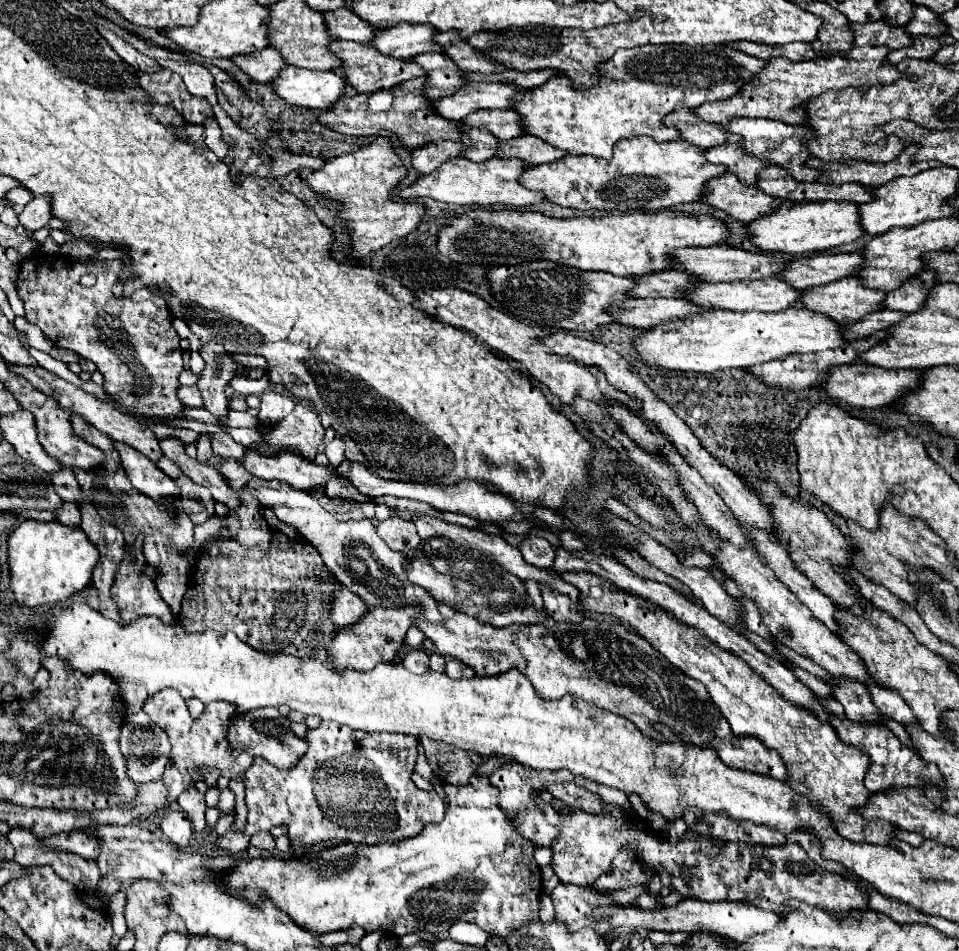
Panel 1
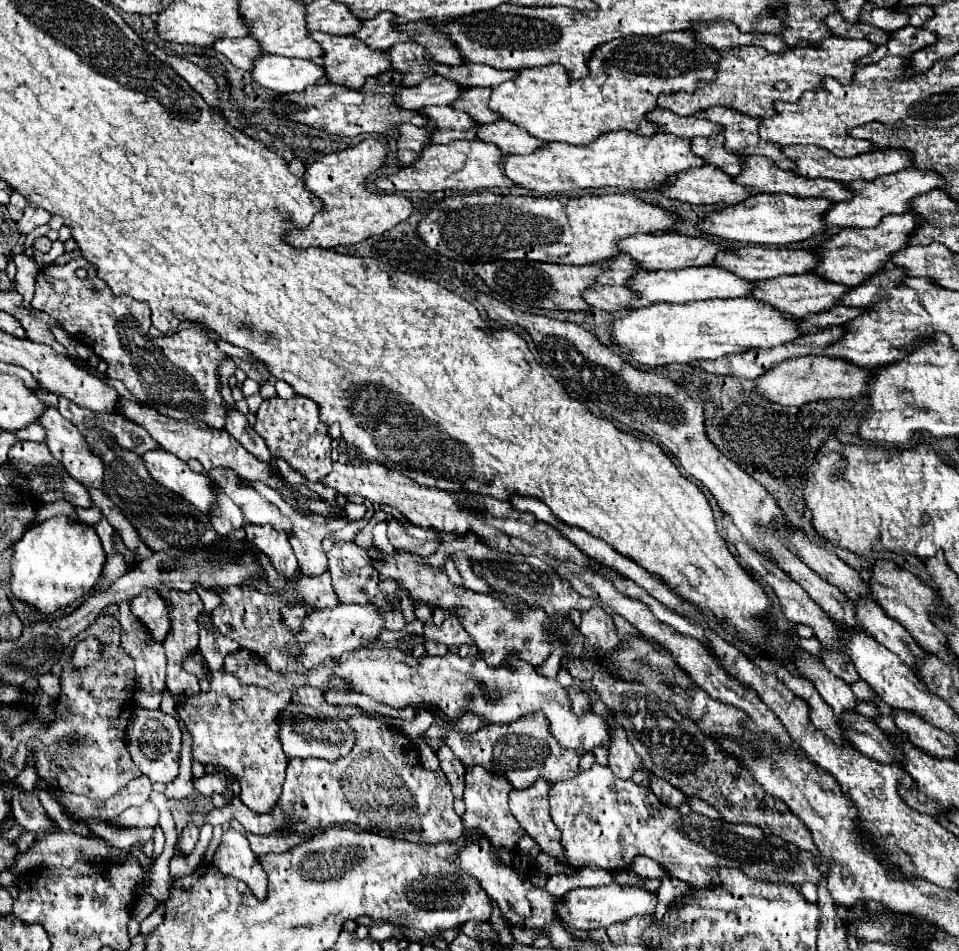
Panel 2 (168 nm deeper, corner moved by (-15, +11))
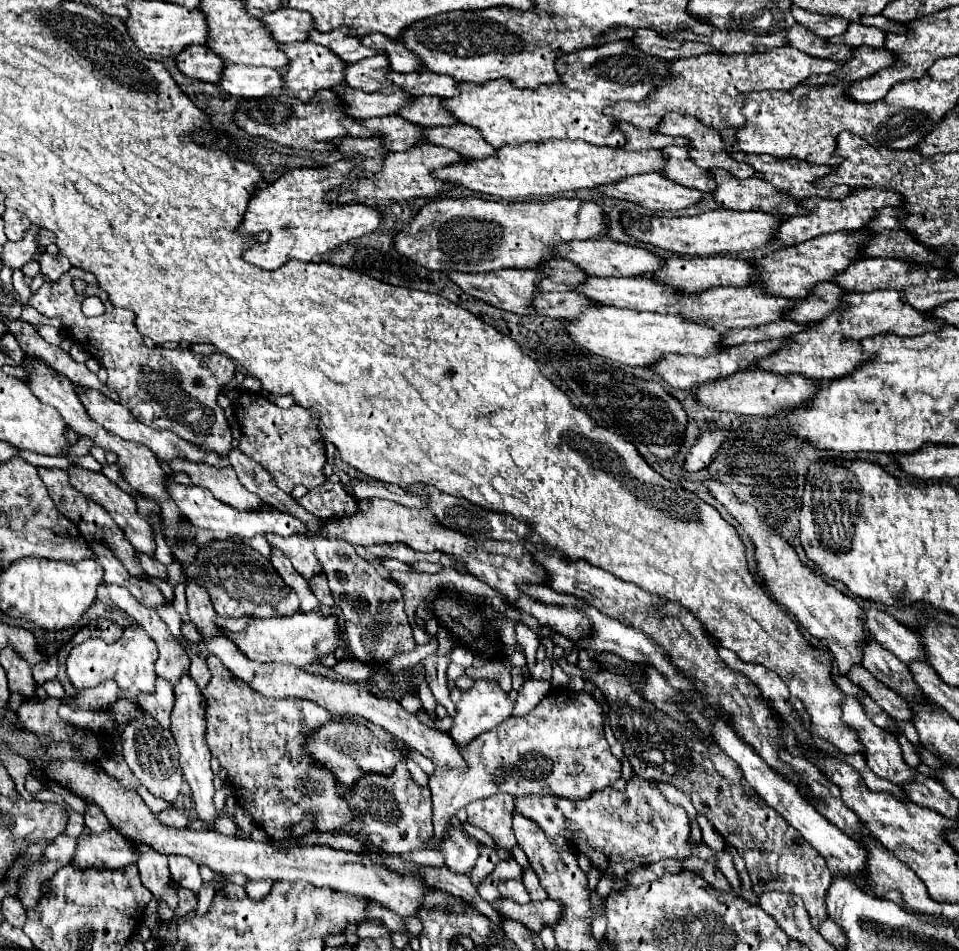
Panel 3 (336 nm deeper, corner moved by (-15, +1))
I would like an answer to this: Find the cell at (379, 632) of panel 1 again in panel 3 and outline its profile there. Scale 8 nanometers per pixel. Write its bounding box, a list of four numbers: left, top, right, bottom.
[219,611,345,669]

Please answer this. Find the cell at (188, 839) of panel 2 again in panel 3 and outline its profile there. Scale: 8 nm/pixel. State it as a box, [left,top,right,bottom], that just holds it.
[169,855,203,891]

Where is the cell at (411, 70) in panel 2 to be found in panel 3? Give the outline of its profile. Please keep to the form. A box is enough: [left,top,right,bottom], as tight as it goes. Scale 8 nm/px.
[345,55,391,93]

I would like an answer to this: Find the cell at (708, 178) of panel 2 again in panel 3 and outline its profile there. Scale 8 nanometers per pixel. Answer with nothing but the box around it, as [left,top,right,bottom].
[597,173,703,211]

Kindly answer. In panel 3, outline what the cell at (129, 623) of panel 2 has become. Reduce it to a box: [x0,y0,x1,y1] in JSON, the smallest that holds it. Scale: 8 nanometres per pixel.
[139,679,175,731]

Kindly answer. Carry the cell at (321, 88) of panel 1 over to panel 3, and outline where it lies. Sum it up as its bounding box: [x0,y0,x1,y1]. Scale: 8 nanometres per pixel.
[217,65,283,99]

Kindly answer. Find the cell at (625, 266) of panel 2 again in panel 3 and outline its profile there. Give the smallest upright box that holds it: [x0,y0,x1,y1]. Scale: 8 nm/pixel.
[537,259,587,291]

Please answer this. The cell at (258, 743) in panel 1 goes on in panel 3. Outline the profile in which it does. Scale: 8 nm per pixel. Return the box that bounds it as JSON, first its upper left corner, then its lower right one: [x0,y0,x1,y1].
[307,723,401,787]

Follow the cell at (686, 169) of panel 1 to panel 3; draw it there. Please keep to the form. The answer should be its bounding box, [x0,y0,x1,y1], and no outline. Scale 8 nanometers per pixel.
[431,141,665,201]

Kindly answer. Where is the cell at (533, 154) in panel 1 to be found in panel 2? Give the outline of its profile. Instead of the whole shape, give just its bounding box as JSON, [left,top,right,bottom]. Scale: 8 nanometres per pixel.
[477,119,547,155]

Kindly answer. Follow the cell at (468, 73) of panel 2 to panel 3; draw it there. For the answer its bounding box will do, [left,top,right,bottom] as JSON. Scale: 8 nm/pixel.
[391,71,457,99]

